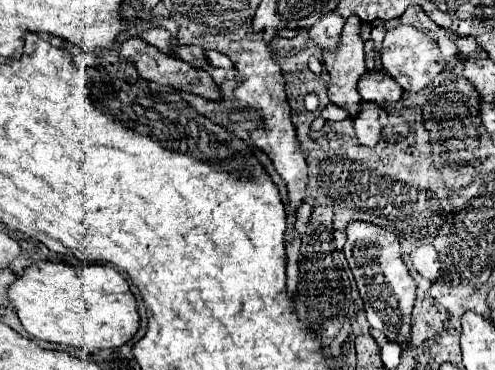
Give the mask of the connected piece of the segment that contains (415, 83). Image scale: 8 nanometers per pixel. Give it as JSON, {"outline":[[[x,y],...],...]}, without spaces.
{"outline":[[[403,24],[389,28],[385,32],[383,48],[381,48],[381,62],[383,62],[383,68],[387,70],[387,74],[397,78],[397,82],[403,90],[411,90],[411,92],[423,90],[445,68],[445,58],[439,50],[435,38],[427,36],[425,32],[421,32],[413,26],[403,26]]]}

